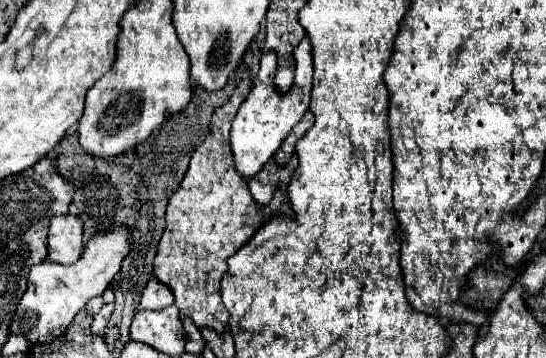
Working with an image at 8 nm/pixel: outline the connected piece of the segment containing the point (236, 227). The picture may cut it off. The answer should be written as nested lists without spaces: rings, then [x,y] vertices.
[[[243,71],[235,97],[225,103],[227,109],[219,107],[213,113],[211,133],[195,149],[185,179],[169,199],[165,215],[167,227],[153,261],[153,275],[173,291],[181,319],[189,317],[197,329],[209,327],[219,335],[223,335],[229,321],[229,311],[219,295],[219,283],[227,273],[227,259],[235,255],[267,223],[267,219],[277,215],[293,215],[287,193],[277,191],[269,205],[259,205],[251,197],[247,183],[235,175],[235,165],[231,163],[229,127],[237,107],[245,101],[249,87],[249,73]]]

